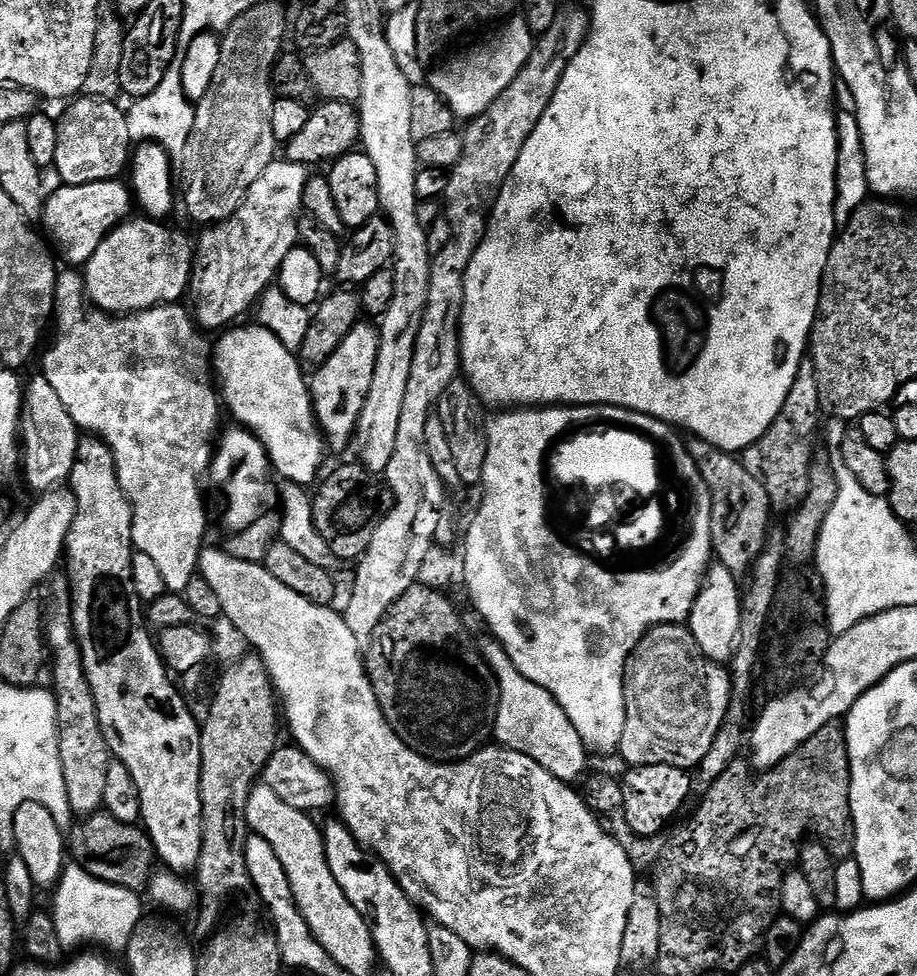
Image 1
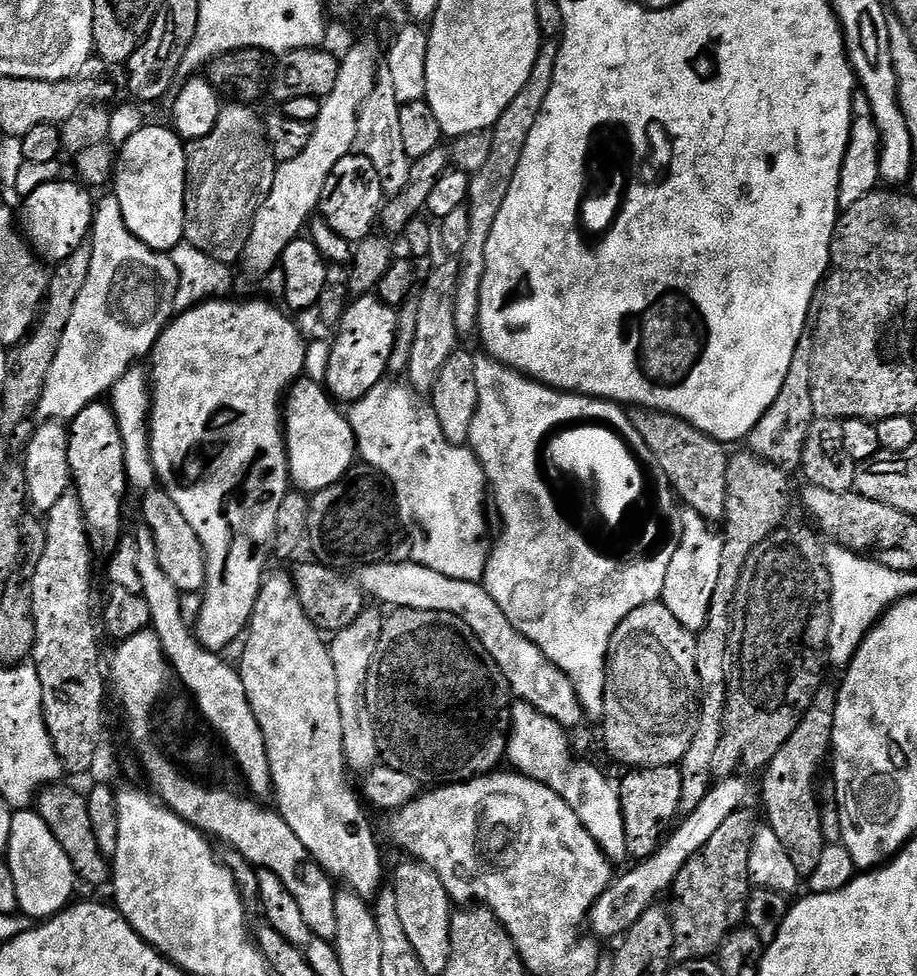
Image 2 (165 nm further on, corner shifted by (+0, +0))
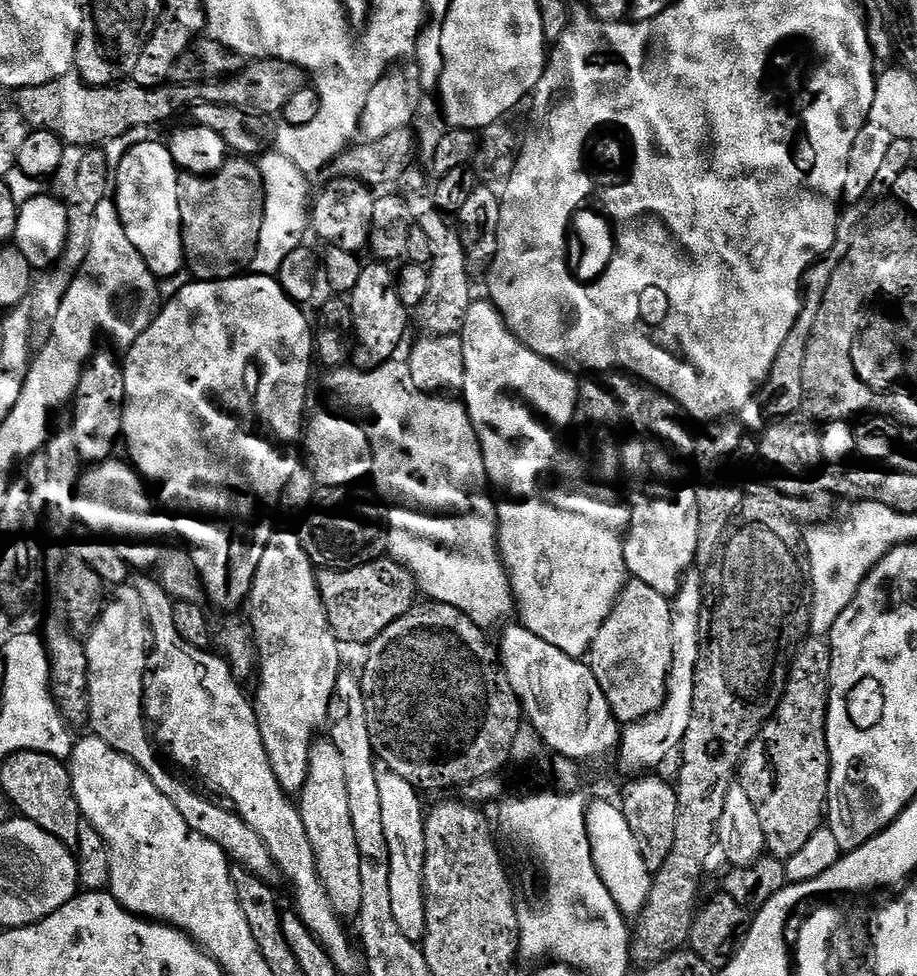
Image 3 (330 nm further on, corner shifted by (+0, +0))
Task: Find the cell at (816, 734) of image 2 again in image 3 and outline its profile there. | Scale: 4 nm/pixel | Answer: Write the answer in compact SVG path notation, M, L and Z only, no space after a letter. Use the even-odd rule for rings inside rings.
M809 638L800 645L797 653L792 658L792 666L788 670L788 685L784 687L784 696L780 699L780 704L776 707L776 712L766 722L766 726L750 742L750 746L744 752L744 757L740 759L738 769L738 787L746 790L746 798L750 798L750 803L754 805L754 814L758 814L758 819L762 822L762 834L764 835L764 846L769 856L786 861L814 835L815 832L825 823L826 809L828 807L828 783L830 782L830 754L828 753L828 683L830 682L830 666L832 665L832 650L829 641L824 638Z

